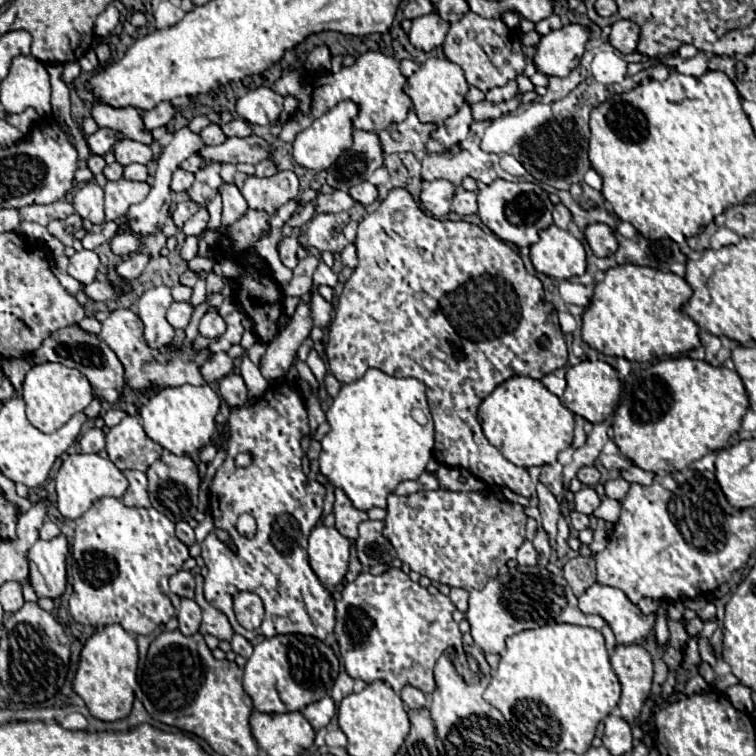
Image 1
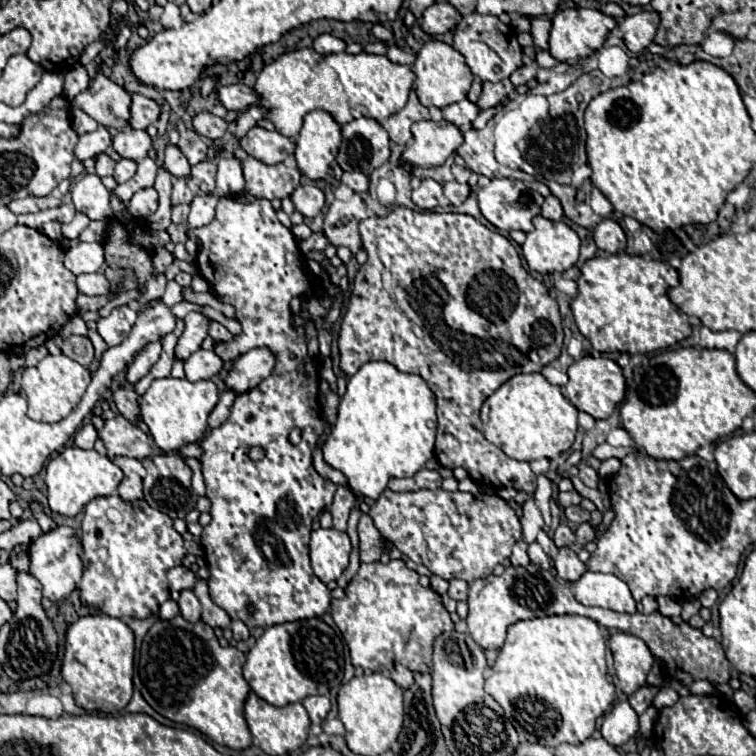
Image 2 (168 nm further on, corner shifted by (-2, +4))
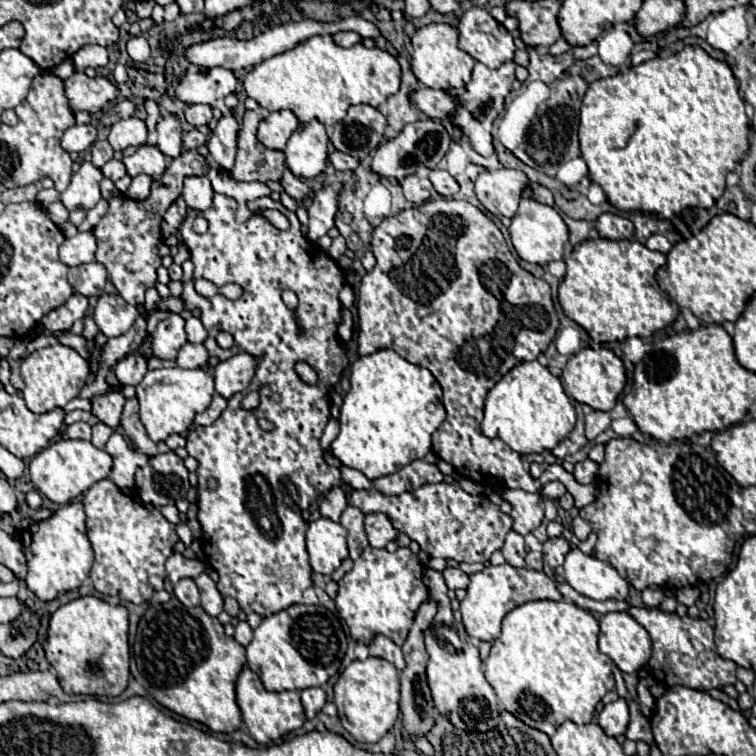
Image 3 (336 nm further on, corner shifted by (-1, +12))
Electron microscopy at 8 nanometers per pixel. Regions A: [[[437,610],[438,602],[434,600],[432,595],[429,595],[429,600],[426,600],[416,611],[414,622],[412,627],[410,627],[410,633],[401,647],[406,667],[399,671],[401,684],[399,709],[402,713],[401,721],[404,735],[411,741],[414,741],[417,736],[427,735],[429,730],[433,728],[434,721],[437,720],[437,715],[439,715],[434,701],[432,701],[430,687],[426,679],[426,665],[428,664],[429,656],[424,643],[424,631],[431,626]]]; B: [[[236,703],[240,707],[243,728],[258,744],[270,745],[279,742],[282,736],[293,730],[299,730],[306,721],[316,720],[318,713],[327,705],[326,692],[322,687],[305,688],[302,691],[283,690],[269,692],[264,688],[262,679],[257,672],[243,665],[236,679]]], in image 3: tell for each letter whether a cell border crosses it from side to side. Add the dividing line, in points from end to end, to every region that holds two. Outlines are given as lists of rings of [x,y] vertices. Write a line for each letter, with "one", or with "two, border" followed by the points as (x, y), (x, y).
A: one
B: two, border (300, 691), (301, 706), (307, 720)

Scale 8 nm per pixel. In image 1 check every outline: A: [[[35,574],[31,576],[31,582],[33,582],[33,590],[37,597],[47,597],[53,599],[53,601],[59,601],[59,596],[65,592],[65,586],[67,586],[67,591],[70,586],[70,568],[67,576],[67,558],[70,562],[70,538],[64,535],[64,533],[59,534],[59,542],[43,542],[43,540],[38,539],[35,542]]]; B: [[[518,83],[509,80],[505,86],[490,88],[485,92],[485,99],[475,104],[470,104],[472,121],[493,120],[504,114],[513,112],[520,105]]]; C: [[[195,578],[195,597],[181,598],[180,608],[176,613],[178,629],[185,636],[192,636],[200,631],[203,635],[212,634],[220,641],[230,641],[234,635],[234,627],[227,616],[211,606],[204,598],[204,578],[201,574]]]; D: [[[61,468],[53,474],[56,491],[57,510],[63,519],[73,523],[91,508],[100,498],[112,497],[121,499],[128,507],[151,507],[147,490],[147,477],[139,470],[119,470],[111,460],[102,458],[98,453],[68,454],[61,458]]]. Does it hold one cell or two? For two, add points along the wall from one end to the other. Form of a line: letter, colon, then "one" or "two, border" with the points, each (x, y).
A: one
B: two, border (515, 98), (500, 102), (483, 99)
C: two, border (194, 599), (201, 610), (199, 630)
D: two, border (122, 470), (128, 485), (119, 498)

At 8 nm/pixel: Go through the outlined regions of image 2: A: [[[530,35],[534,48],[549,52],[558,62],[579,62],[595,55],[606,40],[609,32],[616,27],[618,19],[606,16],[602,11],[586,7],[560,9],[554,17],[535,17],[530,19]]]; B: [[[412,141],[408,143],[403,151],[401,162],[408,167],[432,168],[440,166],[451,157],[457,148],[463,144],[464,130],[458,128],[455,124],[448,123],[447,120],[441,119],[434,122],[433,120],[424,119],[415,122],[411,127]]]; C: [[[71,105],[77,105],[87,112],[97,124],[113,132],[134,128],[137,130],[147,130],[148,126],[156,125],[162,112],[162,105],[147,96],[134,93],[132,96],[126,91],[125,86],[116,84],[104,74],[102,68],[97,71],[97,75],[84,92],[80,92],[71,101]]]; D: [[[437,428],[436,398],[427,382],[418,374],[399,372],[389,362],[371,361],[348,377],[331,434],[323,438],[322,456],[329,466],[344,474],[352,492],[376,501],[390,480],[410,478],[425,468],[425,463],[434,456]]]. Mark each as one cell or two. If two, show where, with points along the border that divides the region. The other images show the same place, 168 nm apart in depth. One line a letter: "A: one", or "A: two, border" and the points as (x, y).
A: two, border (551, 18), (547, 40), (548, 49)
B: one
C: two, border (132, 96), (130, 103), (130, 126)
D: one

